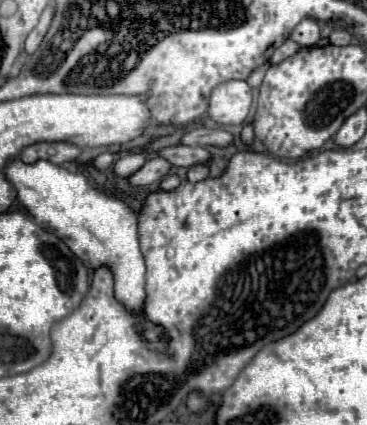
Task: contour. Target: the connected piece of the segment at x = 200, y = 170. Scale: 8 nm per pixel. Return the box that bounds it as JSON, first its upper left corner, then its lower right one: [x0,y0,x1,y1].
[188,164,210,182]

